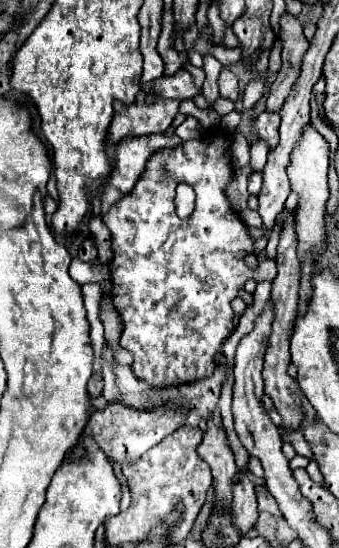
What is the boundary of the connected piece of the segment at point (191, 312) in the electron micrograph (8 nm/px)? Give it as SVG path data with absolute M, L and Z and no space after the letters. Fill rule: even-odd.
M219 130L203 140L189 140L179 148L161 148L159 152L153 152L133 190L115 202L103 216L105 226L111 230L111 300L123 320L121 346L133 354L131 370L135 378L153 390L177 388L189 384L189 380L211 376L215 370L215 356L235 328L235 314L229 302L237 296L237 290L243 288L245 280L253 278L263 282L273 280L277 274L275 260L267 260L265 254L257 254L257 270L251 270L243 262L243 256L255 250L245 224L225 198L225 186L233 174L229 146L229 136L225 130ZM179 182L191 184L197 194L195 210L187 220L179 218L175 210L175 188Z

